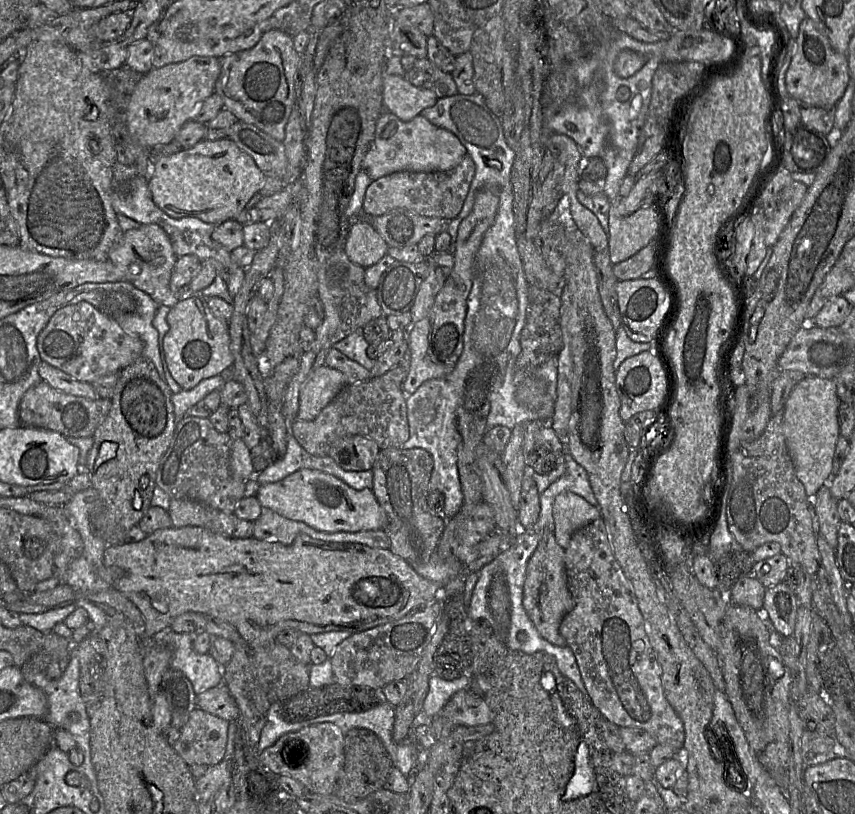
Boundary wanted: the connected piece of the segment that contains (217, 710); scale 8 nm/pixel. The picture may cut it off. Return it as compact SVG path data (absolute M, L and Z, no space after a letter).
M224 684L212 687L196 696L196 708L216 715L228 722L235 721L239 709Z

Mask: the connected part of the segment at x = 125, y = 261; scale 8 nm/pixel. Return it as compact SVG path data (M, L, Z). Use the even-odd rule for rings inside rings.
M141 224L136 229L124 232L121 241L110 250L108 259L116 266L128 267L133 274L131 283L134 287L148 294L159 305L172 307L186 296L182 291L173 291L170 288L170 277L177 256L169 237L156 224Z

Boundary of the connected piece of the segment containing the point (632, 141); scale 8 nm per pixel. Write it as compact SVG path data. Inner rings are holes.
M615 27L613 39L611 39L611 41L609 42L606 54L603 59L597 59L594 55L589 55L589 53L588 53L585 57L573 59L572 61L569 62L570 68L573 69L573 76L575 77L575 79L577 81L577 96L574 99L574 101L571 101L570 103L565 103L561 107L561 109L551 117L546 117L546 115L543 113L543 108L542 108L542 114L543 114L542 127L544 128L545 132L555 132L555 133L563 134L563 135L566 135L566 136L572 138L575 141L575 143L578 145L584 158L590 158L590 157L597 156L603 160L603 162L607 168L607 174L602 182L602 189L603 189L603 192L608 197L608 199L611 201L619 198L619 190L620 190L621 183L622 183L624 177L627 175L628 167L634 157L634 154L635 154L635 151L636 151L636 148L638 145L639 134L640 134L641 128L644 124L644 121L645 121L645 118L646 118L646 115L648 112L650 100L651 100L653 75L654 75L657 67L659 66L659 64L664 61L663 60L663 51L665 49L666 44L667 44L667 40L660 40L660 41L654 42L654 43L642 42L642 41L639 41L639 40L631 37L630 35L626 34L625 32L618 30ZM625 49L630 49L630 50L642 53L643 55L645 55L647 57L647 62L634 75L627 77L627 78L622 78L615 73L614 63L615 63L617 55L622 50L625 50Z

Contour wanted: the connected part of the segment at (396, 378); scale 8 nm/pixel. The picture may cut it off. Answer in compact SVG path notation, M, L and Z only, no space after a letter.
M400 365L382 376L346 385L312 421L296 419L292 434L308 453L327 457L333 443L349 435L362 434L374 439L379 448L401 448L409 439L406 395L403 382L407 372Z

